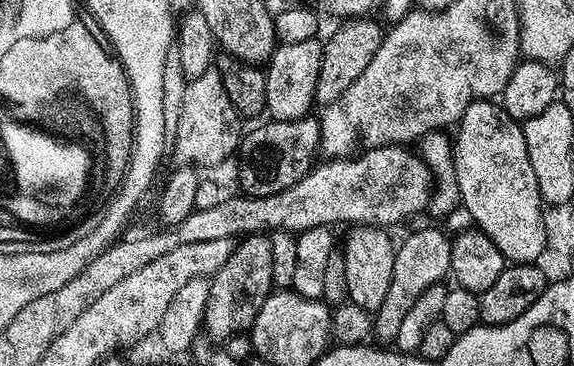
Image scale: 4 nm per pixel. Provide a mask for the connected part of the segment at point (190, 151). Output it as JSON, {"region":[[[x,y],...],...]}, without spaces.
{"region":[[[213,68],[202,72],[202,76],[191,79],[188,82],[188,87],[186,88],[186,96],[183,97],[182,105],[182,116],[179,117],[178,123],[178,136],[176,149],[174,151],[175,157],[180,157],[179,161],[184,164],[195,164],[197,167],[205,168],[204,166],[216,166],[219,162],[224,162],[228,157],[235,155],[239,151],[240,143],[242,141],[242,129],[240,130],[240,125],[242,125],[242,119],[239,114],[237,114],[234,104],[230,104],[230,96],[226,96],[226,87],[222,84],[222,76]]]}

